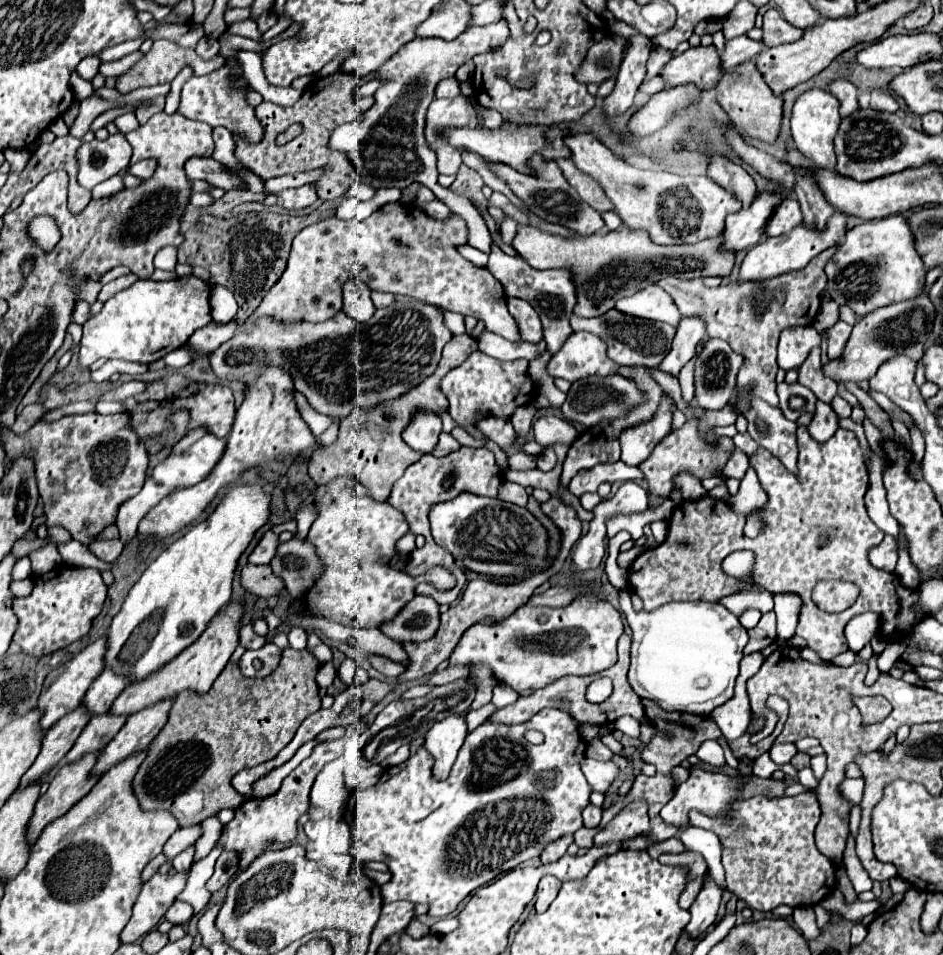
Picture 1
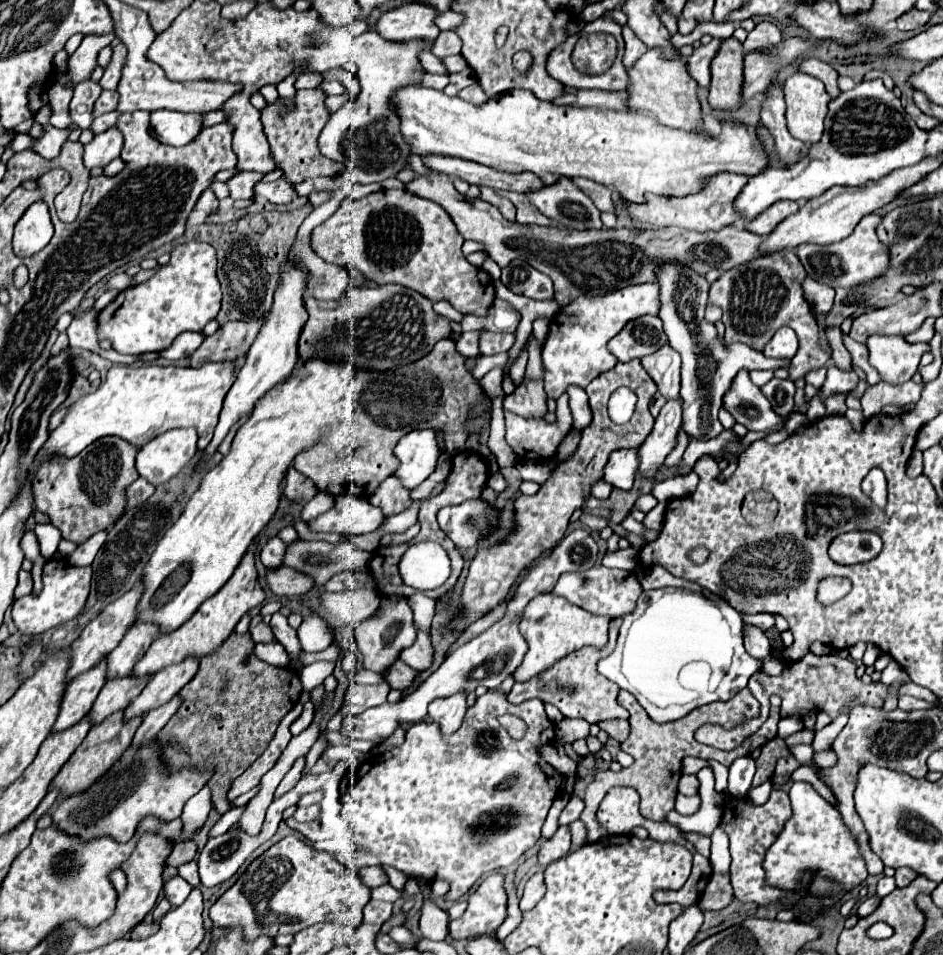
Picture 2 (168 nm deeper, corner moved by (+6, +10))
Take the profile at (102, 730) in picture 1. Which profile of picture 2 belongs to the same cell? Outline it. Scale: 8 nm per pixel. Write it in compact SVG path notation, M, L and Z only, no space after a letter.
M123 677L117 681L107 681L101 689L99 697L95 699L91 711L87 713L87 719L91 725L103 723L109 715L123 711L147 685L147 681L133 681L133 677Z

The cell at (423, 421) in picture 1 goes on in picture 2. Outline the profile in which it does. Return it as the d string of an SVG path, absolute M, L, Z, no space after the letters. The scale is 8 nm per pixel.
M417 429L401 437L395 447L395 455L399 457L401 465L397 475L407 489L415 489L423 479L427 479L439 459L439 447L435 441L433 429Z

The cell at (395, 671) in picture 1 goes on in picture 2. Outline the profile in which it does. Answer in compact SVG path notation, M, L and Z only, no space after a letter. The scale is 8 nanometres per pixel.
M397 659L383 675L385 675L385 681L393 689L407 689L411 685L413 677L417 675L417 671L413 671L409 665L405 665L401 659Z

